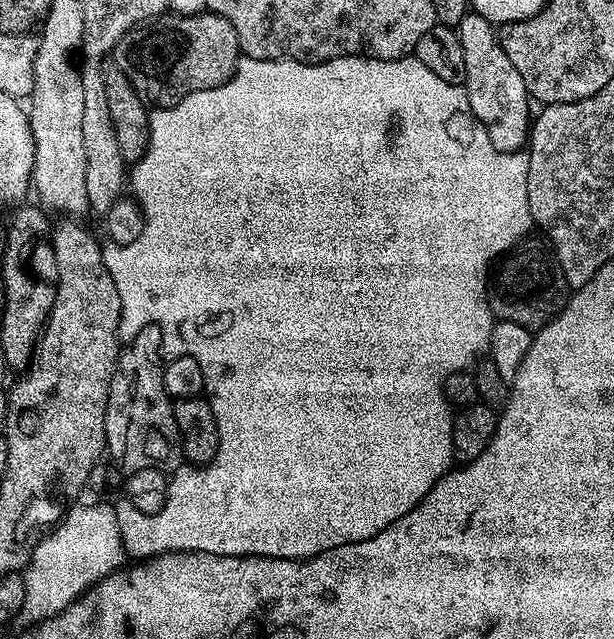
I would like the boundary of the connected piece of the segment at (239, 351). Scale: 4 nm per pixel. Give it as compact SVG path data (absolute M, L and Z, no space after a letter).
M408 55L408 56L406 56L406 57L401 57L401 58L399 58L399 60L398 60L398 61L378 61L378 60L377 60L377 59L373 59L373 58L372 58L372 57L338 57L338 58L337 58L337 59L333 59L333 60L332 60L332 61L323 61L323 62L322 62L322 63L320 63L320 64L319 64L319 65L306 65L306 64L305 64L305 62L303 62L303 61L288 61L288 60L286 60L286 61L262 61L262 60L261 60L261 59L253 59L253 58L252 58L252 57L243 57L243 58L242 58L242 60L240 60L240 63L239 63L239 65L238 65L238 66L237 66L237 68L236 68L236 69L235 69L235 73L234 73L234 75L233 75L233 76L231 76L231 78L229 78L229 80L228 80L228 81L226 81L226 83L225 83L225 84L224 84L224 85L218 85L218 86L217 86L217 87L213 87L213 88L212 88L212 89L206 89L206 90L205 90L205 91L197 91L197 92L196 92L196 93L190 93L190 95L188 95L188 97L183 97L183 98L182 98L182 99L181 99L181 100L179 100L179 101L176 101L176 102L175 102L175 104L174 104L174 105L172 105L172 106L171 106L171 108L169 108L169 109L161 109L161 108L156 108L156 109L155 109L155 110L154 110L154 112L152 112L152 113L151 113L151 114L150 114L150 117L149 117L149 143L148 143L148 144L147 144L147 150L146 150L146 151L145 151L145 155L144 155L144 156L143 156L143 157L142 157L142 159L140 159L140 161L137 161L137 162L134 162L134 165L133 165L133 168L132 168L132 169L135 169L135 170L133 170L133 171L132 171L132 173L131 173L131 170L130 170L130 173L129 173L129 189L130 189L130 191L131 191L131 189L132 189L132 191L133 191L133 192L135 192L135 193L132 193L132 194L133 194L133 197L134 197L134 200L136 200L136 201L138 201L138 203L139 203L139 207L140 207L140 209L142 209L142 211L143 211L143 230L142 230L142 231L141 231L141 235L137 235L137 239L133 239L133 243L129 243L129 244L128 244L128 245L117 245L117 244L114 244L114 243L107 243L107 245L106 245L106 244L104 244L104 245L103 245L103 246L102 246L102 251L103 251L103 258L104 258L104 259L105 259L105 267L106 267L106 268L107 268L107 270L108 270L108 271L109 271L109 275L113 275L113 283L117 283L117 295L121 295L121 319L120 319L120 320L119 320L119 335L120 335L120 338L123 338L123 339L130 339L130 338L132 338L132 337L135 337L135 336L136 336L136 335L137 335L137 331L138 331L138 330L139 330L139 329L143 329L143 328L145 328L145 327L146 327L146 326L147 326L147 325L149 325L149 324L153 324L153 325L158 325L158 326L159 326L159 330L161 330L161 332L162 332L162 333L163 333L163 343L162 343L162 348L163 348L163 349L164 349L164 350L166 350L166 352L167 352L167 349L168 349L168 351L169 351L169 352L168 352L168 354L170 354L170 356L171 356L171 357L192 357L192 358L193 358L193 359L197 359L197 367L201 367L201 375L202 375L202 376L203 376L203 388L204 388L204 390L205 390L205 397L206 397L206 400L208 400L208 401L210 401L210 403L211 403L211 410L212 410L212 411L213 411L213 419L217 419L217 435L218 435L218 436L219 436L219 442L218 442L218 443L217 443L217 451L216 451L216 452L215 452L215 454L214 454L214 455L213 455L213 459L212 459L212 460L211 460L211 461L209 461L209 462L207 462L207 464L205 464L205 465L201 465L201 466L198 466L198 467L196 467L196 466L194 466L194 465L192 465L192 464L190 464L190 463L183 463L183 464L180 464L180 465L179 465L179 466L178 466L178 468L176 468L176 469L175 469L175 470L174 470L174 472L172 472L172 473L171 473L171 474L170 474L170 477L169 477L169 480L168 480L168 483L167 483L167 498L166 498L166 499L165 499L165 507L161 507L161 511L157 511L157 512L156 512L156 513L146 513L146 512L145 512L145 511L137 511L137 507L133 507L133 503L132 503L132 502L131 502L131 501L128 501L128 500L126 500L126 499L120 499L120 501L119 501L119 502L117 502L117 503L116 503L116 505L115 505L115 509L114 509L114 507L113 507L113 506L111 506L111 505L75 505L75 504L72 504L72 505L71 505L71 506L70 506L70 508L68 508L68 509L67 509L67 510L66 510L66 512L64 512L64 514L63 514L63 518L61 518L61 519L60 519L60 520L59 520L59 523L58 523L58 525L56 525L56 526L54 526L54 528L52 528L52 529L51 529L51 530L50 530L50 531L47 531L47 532L44 532L44 534L43 534L43 536L42 536L42 537L40 537L40 538L39 538L39 542L38 542L38 543L36 543L36 545L35 545L35 550L34 550L34 551L33 551L33 555L32 555L32 556L31 556L31 561L30 561L30 563L28 563L28 565L27 565L27 568L26 568L26 570L25 570L25 572L24 572L24 573L23 573L23 578L24 578L24 579L25 579L25 603L24 603L24 604L23 604L23 611L22 611L22 614L21 614L21 617L22 617L22 620L24 620L24 619L25 619L25 620L27 620L27 623L38 623L38 622L40 622L40 621L44 621L44 620L45 620L45 619L49 619L49 618L50 618L50 617L55 617L55 616L56 616L56 615L58 615L58 613L60 613L60 612L61 612L61 610L63 610L63 609L64 609L64 608L65 608L65 607L67 607L67 606L69 606L69 605L71 605L71 604L72 604L72 602L74 602L74 601L75 601L75 600L76 600L76 598L78 598L78 597L79 597L79 596L82 596L82 595L83 595L83 593L85 593L85 592L86 592L86 591L87 591L87 589L89 589L89 588L90 588L90 587L91 587L91 586L92 586L92 585L94 585L94 584L95 584L95 582L96 582L96 581L98 581L98 580L99 580L99 578L100 578L100 577L107 577L107 576L109 576L109 575L110 575L110 573L113 573L113 572L115 572L115 570L116 570L116 569L122 569L122 568L124 568L124 566L126 566L126 565L127 565L127 564L128 564L128 561L129 561L129 558L127 558L127 553L128 553L128 555L129 555L129 556L131 556L131 559L146 559L146 558L149 558L149 557L159 557L159 556L160 556L160 554L162 554L162 553L212 553L212 554L213 554L213 555L225 555L225 556L226 556L226 557L284 557L284 558L285 558L285 559L293 559L293 560L294 560L294 561L298 561L298 560L300 560L300 559L306 559L306 558L309 558L309 557L315 557L315 556L317 556L317 554L318 554L318 553L324 553L324 552L325 552L325 551L329 551L329 550L330 550L330 549L336 549L336 548L337 548L337 547L341 547L341 546L342 546L342 545L355 545L355 544L356 544L356 543L358 543L358 541L368 541L368 539L369 539L369 538L370 538L370 537L372 537L372 536L373 536L373 535L377 535L377 534L378 534L378 533L380 533L380 532L381 532L381 531L385 531L385 527L389 527L389 523L393 523L393 522L394 522L394 521L396 521L396 520L397 520L397 519L401 519L401 515L405 515L405 514L406 514L406 513L408 513L408 512L409 512L409 511L413 511L413 507L417 507L417 506L418 506L418 505L420 505L420 503L421 503L421 502L422 502L422 501L423 501L423 500L424 500L424 499L425 499L425 495L429 495L429 491L430 491L430 490L431 490L431 489L432 489L432 487L433 487L433 486L434 486L434 485L436 485L436 484L437 484L437 483L438 483L438 481L439 481L439 480L441 480L441 478L442 478L442 477L444 477L444 476L445 476L445 475L446 475L446 474L447 474L447 472L448 472L448 471L449 471L449 470L450 470L450 469L451 469L451 468L452 468L452 465L453 465L453 462L454 462L454 461L455 461L455 452L454 452L454 451L453 451L453 431L454 431L454 430L455 430L455 423L454 423L454 420L453 420L453 412L452 412L452 413L451 413L451 411L453 411L453 409L452 409L452 406L451 406L451 405L450 405L450 404L449 404L449 400L448 400L448 399L447 399L447 397L446 397L446 392L445 392L445 391L444 391L444 390L443 390L443 384L444 384L444 383L445 383L445 379L447 379L447 378L449 378L449 375L453 375L453 373L454 373L454 372L461 372L461 371L463 371L463 370L470 370L470 369L471 369L471 368L472 368L472 366L474 366L474 365L475 365L475 364L476 364L476 362L478 362L478 361L479 361L479 360L480 360L480 358L482 358L482 357L483 357L483 356L484 356L484 354L486 354L486 353L487 353L487 352L488 352L488 350L490 350L490 348L491 348L491 332L493 332L493 330L494 330L494 329L495 329L495 322L496 322L496 318L495 318L495 317L494 317L494 316L493 316L493 314L492 314L492 311L491 311L491 302L490 302L490 300L489 300L489 270L490 270L490 269L491 269L491 268L492 268L492 265L493 265L493 262L494 262L494 261L495 261L495 260L496 260L496 259L499 259L499 258L502 258L502 256L503 256L503 254L504 254L504 253L506 253L506 252L507 252L507 250L508 250L508 249L510 249L510 248L511 248L511 246L512 246L512 245L517 245L517 244L519 244L519 242L520 242L520 241L522 241L522 240L524 240L524 238L526 238L526 237L527 237L527 236L528 236L528 234L530 234L530 233L527 233L527 232L529 232L529 231L530 231L530 229L533 229L533 222L532 222L532 219L531 219L531 212L530 212L530 211L529 211L529 159L528 159L528 158L527 158L527 155L526 155L526 152L523 152L523 151L520 151L520 152L518 152L518 153L502 153L502 152L501 152L501 151L497 151L497 147L493 147L493 143L492 143L492 142L491 142L491 140L490 140L490 139L489 139L489 135L488 135L488 134L487 134L487 128L486 128L486 127L485 127L485 126L484 126L484 125L483 125L483 124L482 124L482 123L481 123L481 122L480 122L480 121L478 121L478 119L476 119L476 117L475 117L475 116L474 116L474 115L473 115L473 111L472 111L472 110L471 110L471 108L470 108L470 107L469 107L469 99L468 99L468 98L467 98L467 90L466 90L466 89L464 89L464 88L463 88L463 86L462 86L462 85L454 85L454 84L453 84L453 83L445 83L445 79L440 79L440 77L439 77L439 76L437 76L437 75L433 75L433 71L429 71L429 67L425 67L425 63L421 63L421 62L420 62L420 61L416 61L416 60L415 60L415 58L414 58L414 56L411 56L411 55Z

